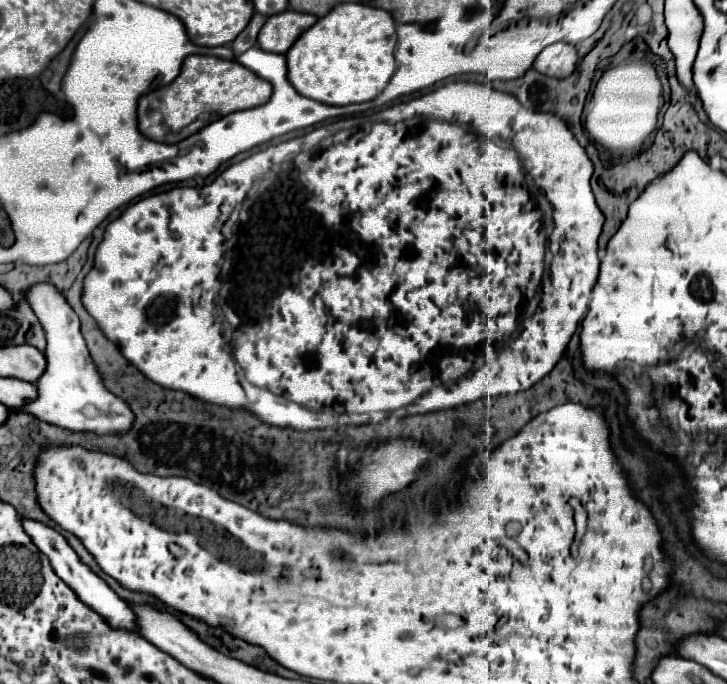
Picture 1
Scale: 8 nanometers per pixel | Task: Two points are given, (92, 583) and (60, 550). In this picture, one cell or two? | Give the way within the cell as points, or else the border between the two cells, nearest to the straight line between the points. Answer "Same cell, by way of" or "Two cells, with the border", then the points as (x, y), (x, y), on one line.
Same cell, by way of (76, 567)

